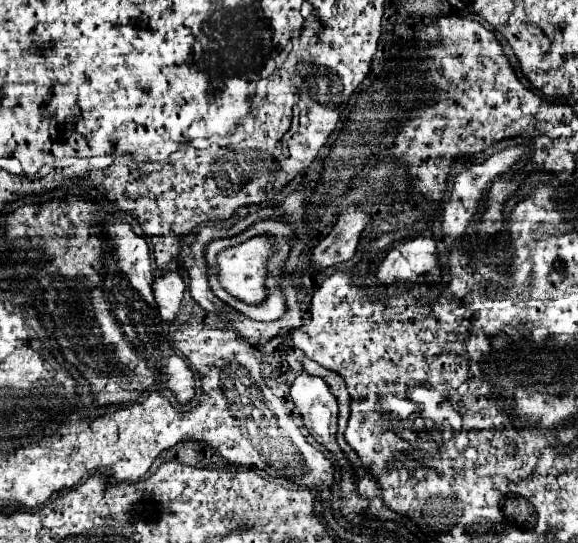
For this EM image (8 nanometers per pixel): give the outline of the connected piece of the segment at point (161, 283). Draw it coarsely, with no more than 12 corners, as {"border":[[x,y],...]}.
{"border":[[177,273],[155,279],[153,291],[161,319],[179,313],[183,279]]}

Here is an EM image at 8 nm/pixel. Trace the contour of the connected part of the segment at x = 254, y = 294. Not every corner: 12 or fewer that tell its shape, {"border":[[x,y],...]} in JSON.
{"border":[[271,237],[217,255],[221,285],[245,303],[267,295]]}

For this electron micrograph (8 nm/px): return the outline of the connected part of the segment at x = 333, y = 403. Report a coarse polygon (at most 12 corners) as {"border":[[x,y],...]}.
{"border":[[301,373],[291,385],[297,411],[337,411],[321,377]]}

